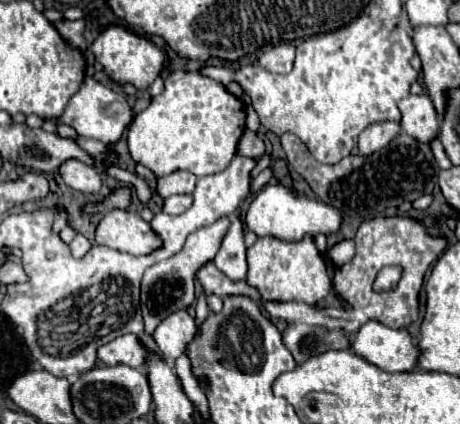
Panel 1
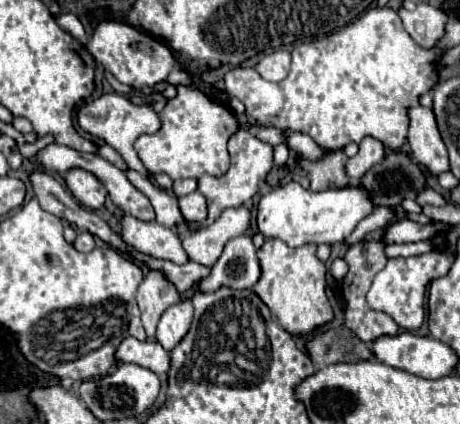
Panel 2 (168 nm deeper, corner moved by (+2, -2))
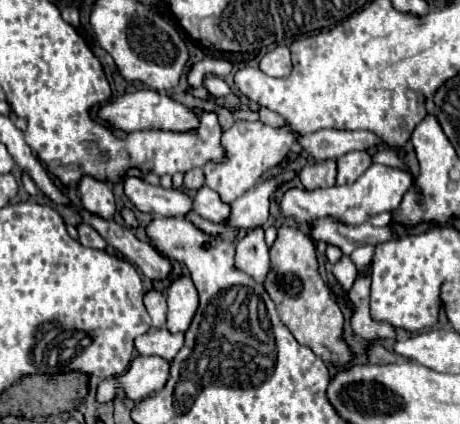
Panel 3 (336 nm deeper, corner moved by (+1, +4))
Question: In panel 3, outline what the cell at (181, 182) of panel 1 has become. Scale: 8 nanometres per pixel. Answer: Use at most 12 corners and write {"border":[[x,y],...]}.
{"border":[[192,168],[184,176],[188,190],[198,190],[204,186],[202,168]]}

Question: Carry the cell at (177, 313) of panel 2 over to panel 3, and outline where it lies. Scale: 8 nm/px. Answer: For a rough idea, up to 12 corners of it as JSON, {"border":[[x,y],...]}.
{"border":[[190,276],[168,286],[170,332],[184,332],[198,308]]}

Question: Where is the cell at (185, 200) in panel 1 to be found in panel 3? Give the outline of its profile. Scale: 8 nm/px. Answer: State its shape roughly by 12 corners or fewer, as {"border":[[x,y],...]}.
{"border":[[204,186],[194,198],[194,212],[214,224],[230,218],[230,204]]}

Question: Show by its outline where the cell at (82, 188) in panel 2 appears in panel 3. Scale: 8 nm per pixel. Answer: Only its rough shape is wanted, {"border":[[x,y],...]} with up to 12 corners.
{"border":[[84,176],[78,184],[84,210],[114,218],[116,200],[106,182]]}

